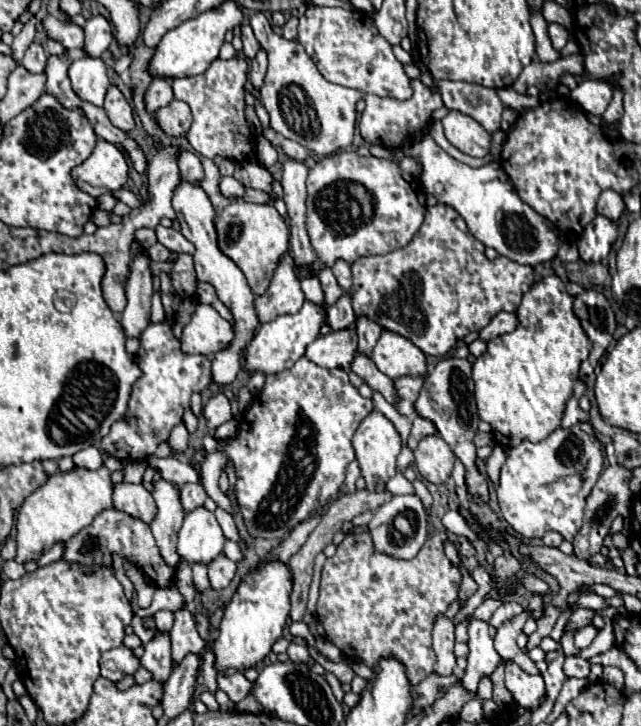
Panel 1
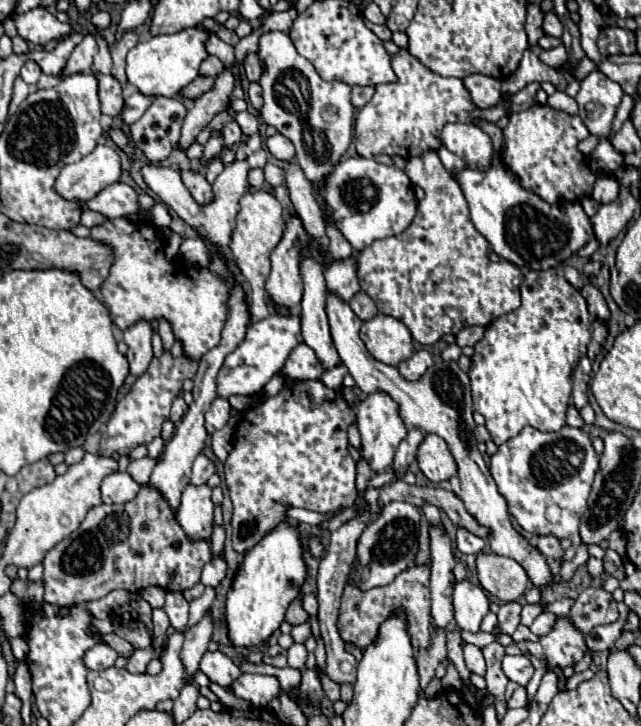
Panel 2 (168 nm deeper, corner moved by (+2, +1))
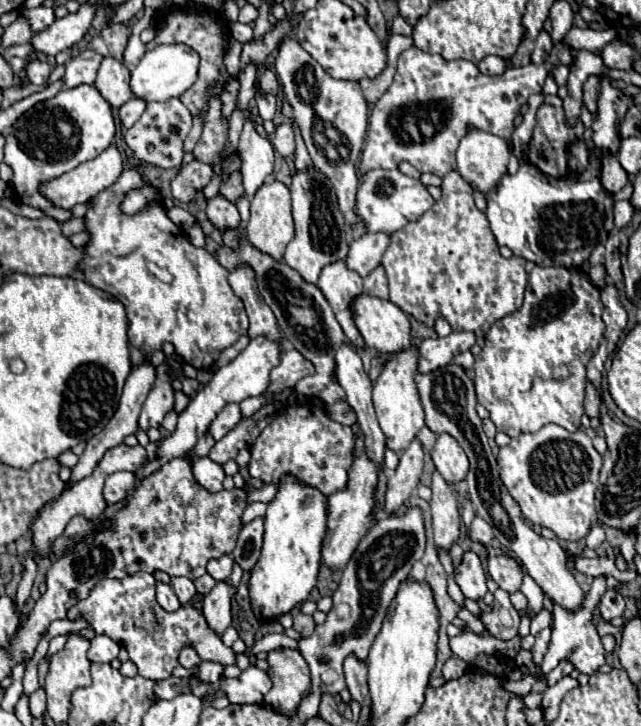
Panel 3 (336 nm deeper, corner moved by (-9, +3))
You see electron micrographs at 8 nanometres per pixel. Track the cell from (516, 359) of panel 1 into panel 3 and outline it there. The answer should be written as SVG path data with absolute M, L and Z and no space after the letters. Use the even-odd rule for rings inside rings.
M535 265L529 273L525 301L515 311L495 321L485 335L485 345L475 357L475 393L477 401L489 411L489 419L497 431L517 437L519 433L539 431L547 423L555 423L567 431L581 427L585 399L585 365L597 351L603 339L605 323L601 319L599 289L587 279L583 269L541 267Z

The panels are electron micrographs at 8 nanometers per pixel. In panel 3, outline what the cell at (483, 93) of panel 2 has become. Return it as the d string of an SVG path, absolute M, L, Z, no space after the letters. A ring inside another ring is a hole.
M489 55L487 59L481 59L479 61L479 71L483 71L485 75L501 75L507 67L505 67L505 61L501 57L495 57L495 55Z

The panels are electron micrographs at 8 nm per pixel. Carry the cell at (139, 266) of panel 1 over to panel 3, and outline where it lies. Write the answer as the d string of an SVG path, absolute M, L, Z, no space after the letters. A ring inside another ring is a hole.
M141 363L137 369L133 369L133 371L131 371L131 375L127 377L127 383L125 383L123 395L121 395L121 399L119 399L119 409L115 411L115 415L111 417L111 421L105 425L105 429L103 429L99 435L91 437L91 439L87 441L87 447L85 447L83 455L79 457L79 463L71 469L71 479L69 479L67 487L69 487L71 483L77 483L77 481L85 479L87 475L91 475L91 473L93 473L93 469L97 467L99 459L101 459L101 457L103 457L111 447L121 445L121 443L123 443L123 439L125 439L127 435L133 435L133 433L137 431L137 419L139 419L141 405L143 405L143 401L145 401L145 397L147 397L149 389L153 387L153 383L155 383L155 369L153 369L153 365L151 365L151 363Z

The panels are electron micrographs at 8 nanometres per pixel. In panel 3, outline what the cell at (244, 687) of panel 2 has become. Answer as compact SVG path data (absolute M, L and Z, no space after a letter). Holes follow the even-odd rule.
M249 667L241 671L237 679L225 679L221 683L221 689L231 703L261 703L271 689L271 679L267 671Z

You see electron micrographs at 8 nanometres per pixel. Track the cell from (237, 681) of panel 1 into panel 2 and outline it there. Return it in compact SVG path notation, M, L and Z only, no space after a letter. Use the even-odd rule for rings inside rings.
M206 651L204 657L202 657L202 661L200 661L200 671L212 683L218 683L224 689L230 689L232 681L236 681L236 677L242 675L240 667L230 657L226 657L220 651L214 651L214 653Z

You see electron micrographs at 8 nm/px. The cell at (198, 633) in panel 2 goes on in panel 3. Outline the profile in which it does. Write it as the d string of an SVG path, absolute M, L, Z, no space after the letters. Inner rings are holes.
M217 581L217 585L203 599L205 619L217 635L221 635L231 625L231 599L235 591L237 589L227 581Z

